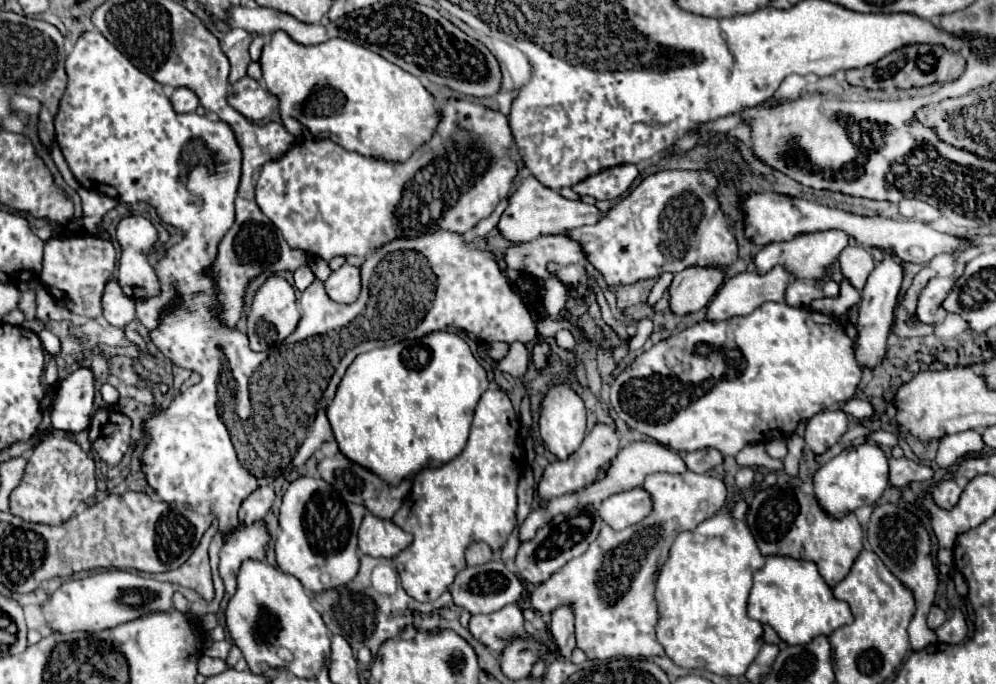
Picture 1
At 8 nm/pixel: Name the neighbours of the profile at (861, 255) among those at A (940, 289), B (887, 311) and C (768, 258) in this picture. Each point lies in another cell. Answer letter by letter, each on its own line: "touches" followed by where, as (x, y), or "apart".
A: apart
B: touches (867, 277)
C: touches (841, 252)

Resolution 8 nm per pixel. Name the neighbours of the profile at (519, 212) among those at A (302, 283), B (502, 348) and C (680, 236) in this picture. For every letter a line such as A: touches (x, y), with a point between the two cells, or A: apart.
A: apart
B: apart
C: touches (584, 225)

